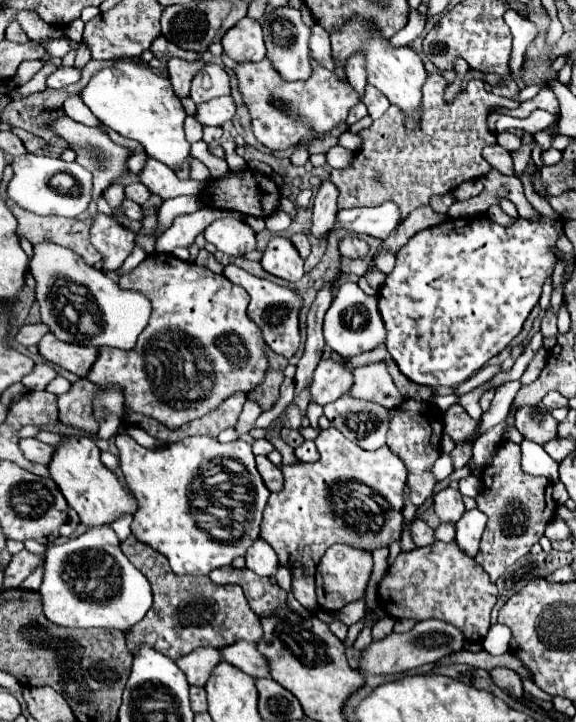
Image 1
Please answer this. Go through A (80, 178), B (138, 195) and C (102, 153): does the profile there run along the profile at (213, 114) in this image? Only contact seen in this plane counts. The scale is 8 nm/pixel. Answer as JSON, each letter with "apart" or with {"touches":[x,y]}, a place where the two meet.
{"A":"apart","B":"apart","C":"apart"}

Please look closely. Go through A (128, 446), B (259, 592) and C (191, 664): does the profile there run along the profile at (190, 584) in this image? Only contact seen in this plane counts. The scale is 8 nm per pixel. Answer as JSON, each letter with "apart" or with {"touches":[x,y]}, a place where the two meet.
{"A":{"touches":[166,558]},"B":{"touches":[242,590]},"C":{"touches":[196,648]}}

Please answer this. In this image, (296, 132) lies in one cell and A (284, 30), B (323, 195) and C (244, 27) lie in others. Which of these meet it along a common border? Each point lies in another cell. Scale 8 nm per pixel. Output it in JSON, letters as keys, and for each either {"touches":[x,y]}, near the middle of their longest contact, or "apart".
{"A":{"touches":[289,80]},"B":"apart","C":{"touches":[251,61]}}

